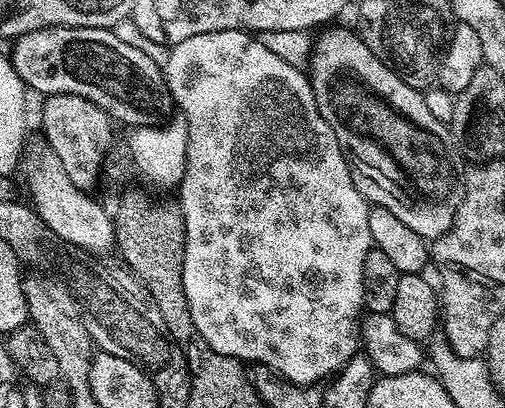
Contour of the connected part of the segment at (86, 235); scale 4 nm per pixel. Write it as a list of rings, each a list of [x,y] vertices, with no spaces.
[[[39,142],[35,149],[28,151],[25,156],[25,168],[27,164],[27,188],[31,191],[29,203],[34,208],[35,213],[45,222],[45,226],[51,231],[60,242],[71,248],[80,248],[88,254],[107,254],[103,252],[112,251],[115,243],[115,221],[110,211],[106,212],[97,201],[91,197],[84,189],[73,186],[69,174],[65,174],[65,166],[61,166],[57,154],[47,147],[46,143]]]

